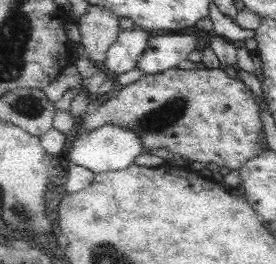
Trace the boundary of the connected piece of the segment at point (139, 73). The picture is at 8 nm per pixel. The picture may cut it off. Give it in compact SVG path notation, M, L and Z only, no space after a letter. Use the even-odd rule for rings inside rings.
M82 56L79 63L75 63L79 77L81 77L82 89L87 89L93 95L111 95L117 87L125 87L133 84L143 77L143 70L137 66L129 71L116 74L109 70L101 70L101 68L93 65L93 63Z

